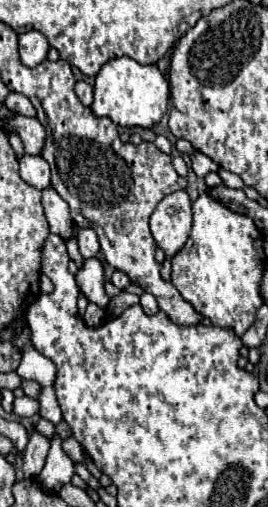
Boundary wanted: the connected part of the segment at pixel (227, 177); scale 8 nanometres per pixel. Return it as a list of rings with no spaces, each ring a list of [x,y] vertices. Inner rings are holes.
[[[219,168],[219,176],[223,178],[223,184],[225,184],[225,186],[229,186],[229,188],[243,188],[243,180],[241,180],[237,174],[233,174],[233,172],[229,172],[229,170]]]

